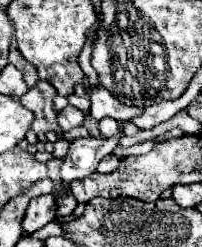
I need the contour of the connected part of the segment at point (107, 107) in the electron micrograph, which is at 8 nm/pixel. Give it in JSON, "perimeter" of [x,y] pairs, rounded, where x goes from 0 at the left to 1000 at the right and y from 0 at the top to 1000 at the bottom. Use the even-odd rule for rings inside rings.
{"perimeter":[[[460,356],[460,372],[450,372],[450,478],[470,478],[470,486],[500,486],[510,470],[540,470],[540,478],[629,494],[668,470],[698,470],[708,445],[718,437],[609,421],[550,372],[530,372],[520,356]]]}

